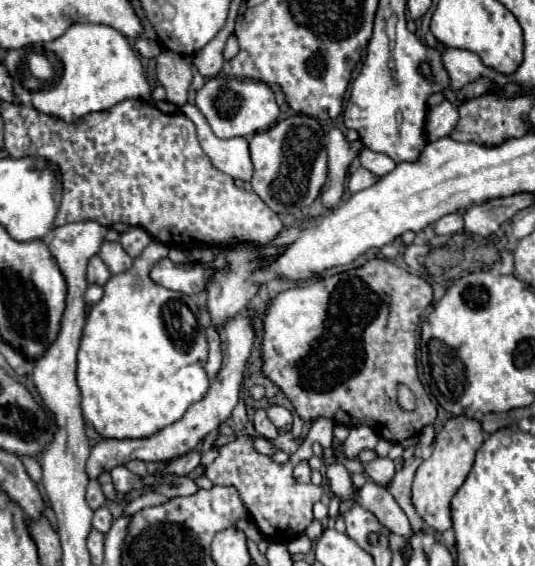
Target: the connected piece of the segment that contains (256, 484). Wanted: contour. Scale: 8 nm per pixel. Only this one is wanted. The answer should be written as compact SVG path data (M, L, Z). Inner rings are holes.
M321 417L314 421L303 445L289 457L287 463L279 465L271 457L261 455L253 449L253 439L249 435L241 435L235 441L223 445L219 449L219 457L205 469L205 475L215 485L233 485L237 487L241 501L251 513L253 523L259 527L265 539L273 543L287 543L291 537L297 537L305 531L305 527L313 521L313 503L321 499L323 489L313 483L297 483L293 479L293 467L305 459L303 453L313 453L311 443L319 442L323 448L333 443L333 429L335 423L330 419Z

